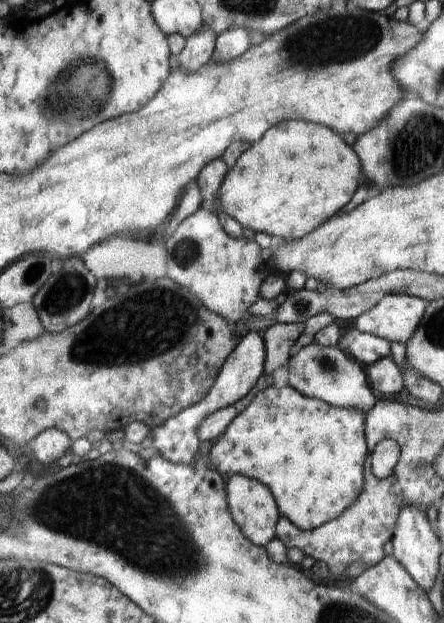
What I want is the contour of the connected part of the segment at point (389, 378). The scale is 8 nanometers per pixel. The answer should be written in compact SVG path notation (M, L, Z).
M391 355L373 363L368 369L375 390L383 395L395 395L404 387L404 379Z

